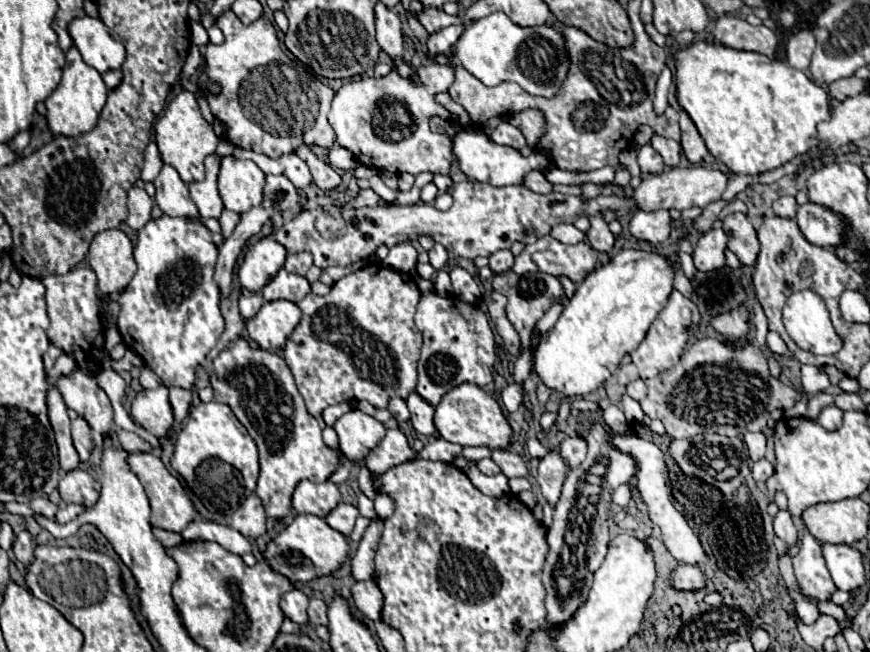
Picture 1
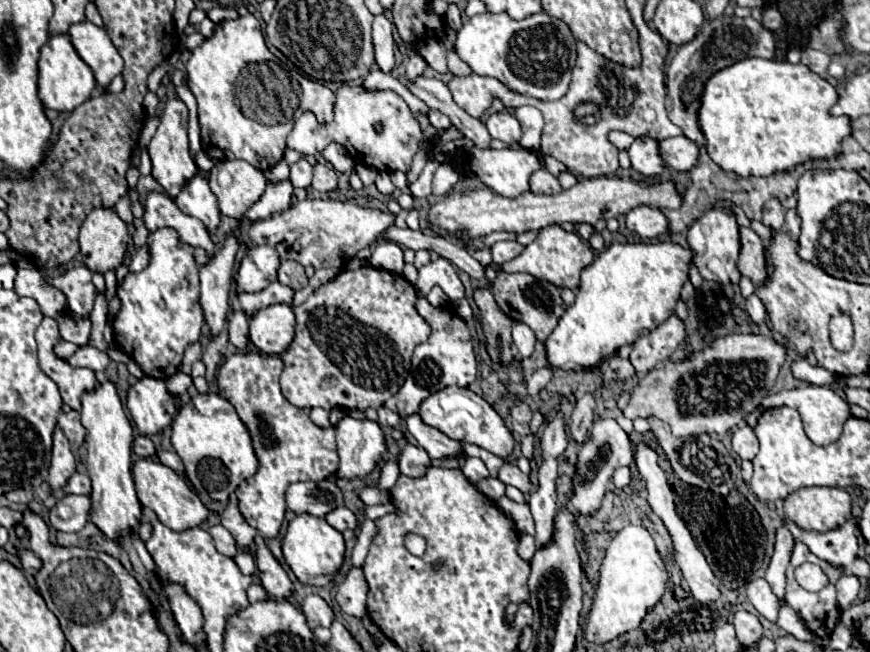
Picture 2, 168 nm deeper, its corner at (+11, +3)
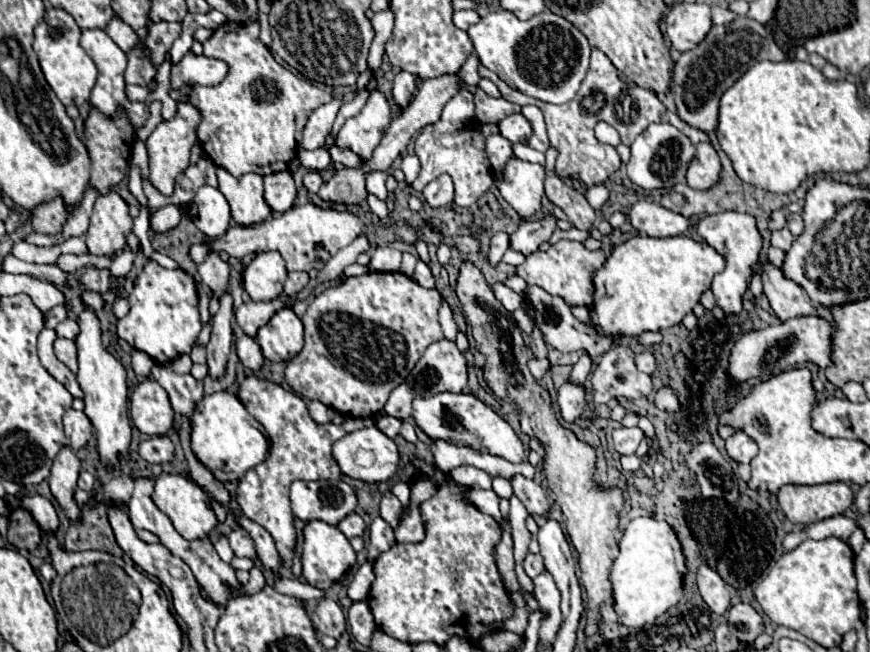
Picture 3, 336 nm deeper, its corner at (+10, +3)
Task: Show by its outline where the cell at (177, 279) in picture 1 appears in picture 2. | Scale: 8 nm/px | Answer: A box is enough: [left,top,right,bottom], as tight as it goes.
[113,228,205,380]

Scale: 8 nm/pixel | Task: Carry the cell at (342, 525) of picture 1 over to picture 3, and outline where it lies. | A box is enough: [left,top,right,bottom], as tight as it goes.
[338,514,366,538]

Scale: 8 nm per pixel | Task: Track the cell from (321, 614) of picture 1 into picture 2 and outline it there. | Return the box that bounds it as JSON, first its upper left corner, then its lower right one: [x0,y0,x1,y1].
[301,594,335,630]

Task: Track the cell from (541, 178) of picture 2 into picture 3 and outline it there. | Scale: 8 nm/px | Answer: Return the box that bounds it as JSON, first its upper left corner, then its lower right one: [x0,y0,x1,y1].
[544,174,596,230]

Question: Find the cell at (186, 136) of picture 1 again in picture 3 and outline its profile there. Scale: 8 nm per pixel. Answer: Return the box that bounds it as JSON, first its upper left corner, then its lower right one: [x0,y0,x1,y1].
[144,102,202,196]

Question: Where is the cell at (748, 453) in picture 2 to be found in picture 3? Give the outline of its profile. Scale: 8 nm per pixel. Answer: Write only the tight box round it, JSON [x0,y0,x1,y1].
[726,432,758,464]

